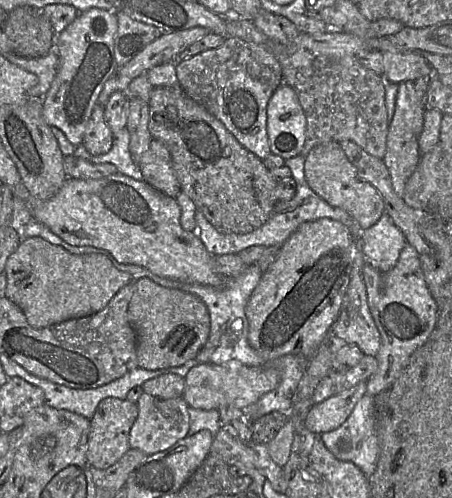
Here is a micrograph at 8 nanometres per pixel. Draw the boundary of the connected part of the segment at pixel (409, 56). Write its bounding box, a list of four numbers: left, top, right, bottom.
[382,53,436,85]

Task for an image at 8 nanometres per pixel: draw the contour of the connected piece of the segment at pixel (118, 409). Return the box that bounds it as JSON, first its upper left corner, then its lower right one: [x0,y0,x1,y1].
[86,397,138,469]

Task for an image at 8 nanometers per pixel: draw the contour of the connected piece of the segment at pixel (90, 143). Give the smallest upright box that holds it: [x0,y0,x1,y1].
[81,104,113,155]

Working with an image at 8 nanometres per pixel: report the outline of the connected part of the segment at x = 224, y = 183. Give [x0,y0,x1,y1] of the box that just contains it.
[148,87,277,234]

